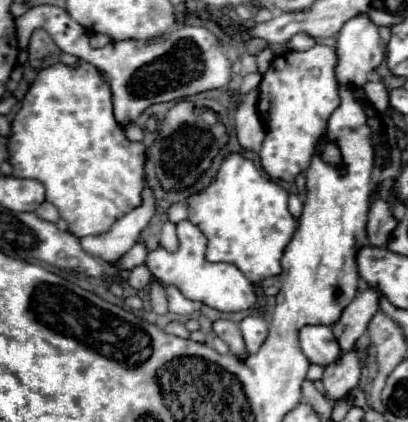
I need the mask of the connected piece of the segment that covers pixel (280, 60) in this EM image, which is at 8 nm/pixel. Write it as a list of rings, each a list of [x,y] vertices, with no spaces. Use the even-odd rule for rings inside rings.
[[[316,44],[310,52],[286,52],[286,54],[276,56],[270,62],[270,68],[264,72],[262,82],[260,82],[260,94],[258,94],[258,112],[266,128],[264,146],[260,150],[260,164],[270,178],[284,180],[284,182],[296,182],[296,176],[310,166],[314,152],[320,152],[322,160],[326,164],[336,166],[340,174],[346,174],[340,148],[336,146],[336,142],[328,138],[328,118],[340,106],[340,92],[338,92],[340,84],[334,74],[336,62],[338,62],[338,56],[334,48]]]

